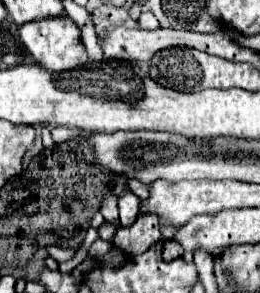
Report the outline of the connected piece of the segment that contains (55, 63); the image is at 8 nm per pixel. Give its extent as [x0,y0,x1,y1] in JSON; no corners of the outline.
[20,16,88,72]

